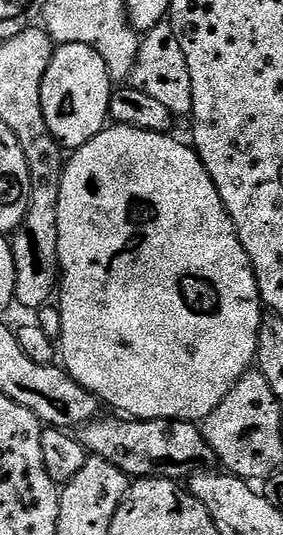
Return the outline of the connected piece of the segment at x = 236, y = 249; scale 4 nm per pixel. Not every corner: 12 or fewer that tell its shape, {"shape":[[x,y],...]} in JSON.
{"shape":[[187,142],[65,162],[58,351],[133,419],[255,364],[252,262]]}

